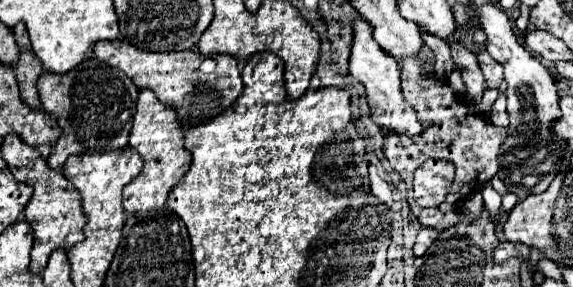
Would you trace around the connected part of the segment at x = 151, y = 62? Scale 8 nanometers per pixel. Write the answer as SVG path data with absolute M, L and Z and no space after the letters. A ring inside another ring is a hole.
M117 39L98 41L94 45L93 53L99 62L113 65L121 69L127 77L131 77L137 89L151 89L163 105L173 107L177 111L177 119L183 131L189 131L197 125L215 119L227 107L231 107L243 91L239 63L235 59L229 59L229 55L203 55L193 49L173 53L151 53Z

